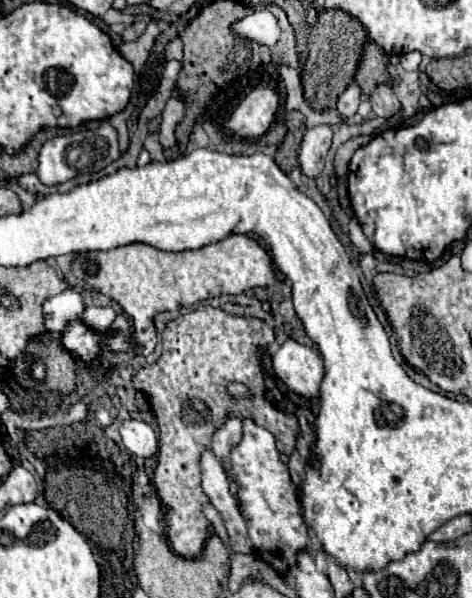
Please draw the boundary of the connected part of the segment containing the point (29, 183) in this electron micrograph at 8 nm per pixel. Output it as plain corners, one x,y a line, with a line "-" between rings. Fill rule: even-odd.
34,173
18,177
18,183
20,183
24,189
28,189
28,191
32,191
32,193
38,193
38,195
48,195
48,193
54,191
52,187
46,187
44,183
40,183
38,175
34,175

